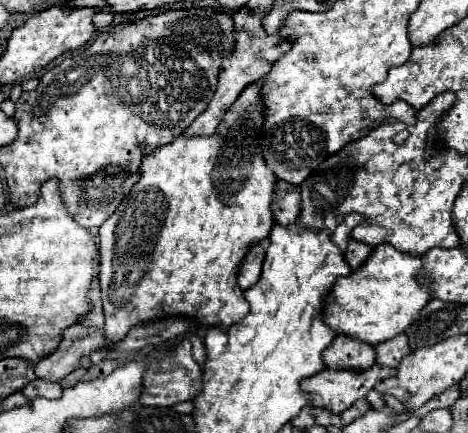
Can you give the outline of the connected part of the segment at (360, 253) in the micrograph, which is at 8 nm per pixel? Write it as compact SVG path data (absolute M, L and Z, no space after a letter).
M348 239L348 247L346 247L344 257L346 257L346 261L348 261L348 265L352 269L358 269L368 259L370 253L372 253L370 245L364 245L364 243L358 243L354 239Z

